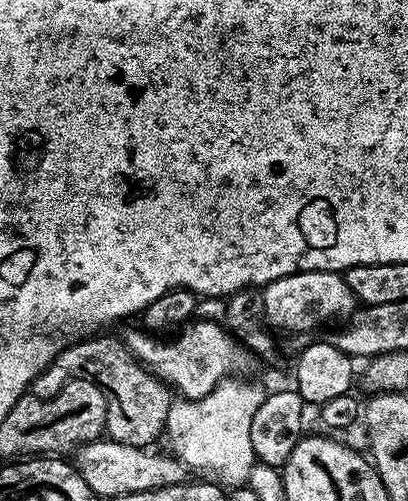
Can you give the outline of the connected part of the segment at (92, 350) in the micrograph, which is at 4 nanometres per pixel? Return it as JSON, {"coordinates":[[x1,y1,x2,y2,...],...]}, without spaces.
{"coordinates":[[97,334,86,340,77,340,58,355,32,379,31,395,45,400,54,398,62,386,71,380,89,380,102,390,106,398,106,432,111,439,126,446,148,448,166,432,166,418,174,396,164,381,152,375,133,356,123,339,115,340,112,334]]}

